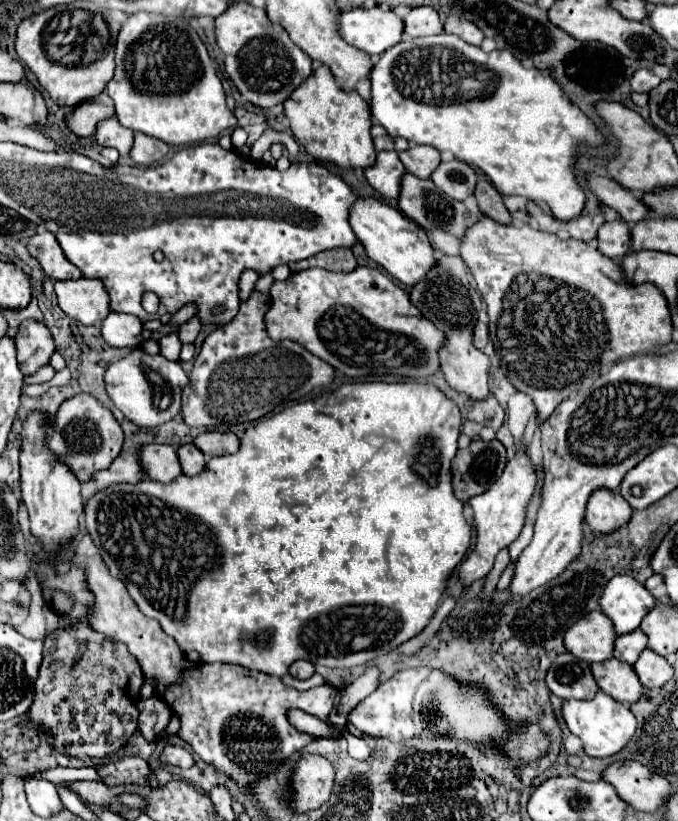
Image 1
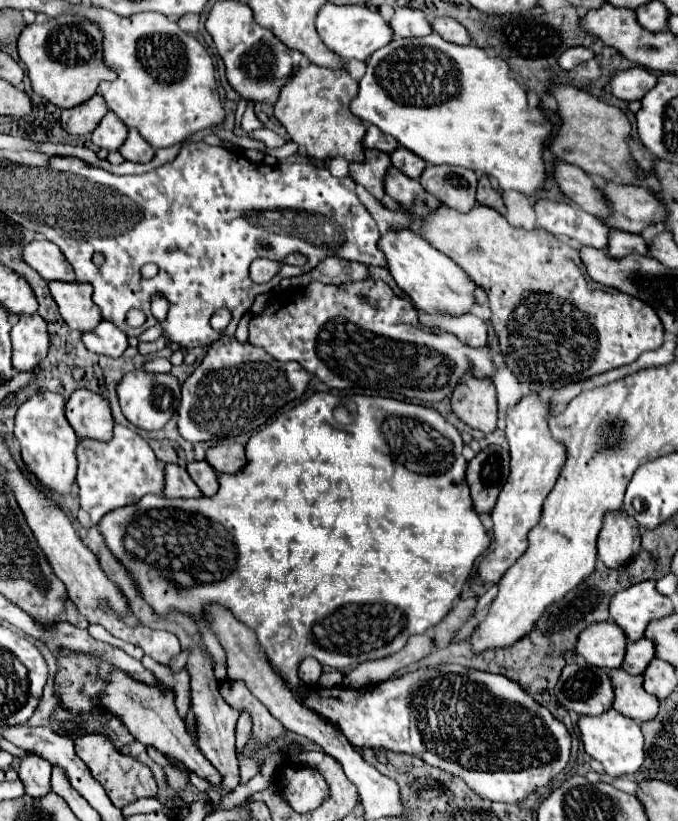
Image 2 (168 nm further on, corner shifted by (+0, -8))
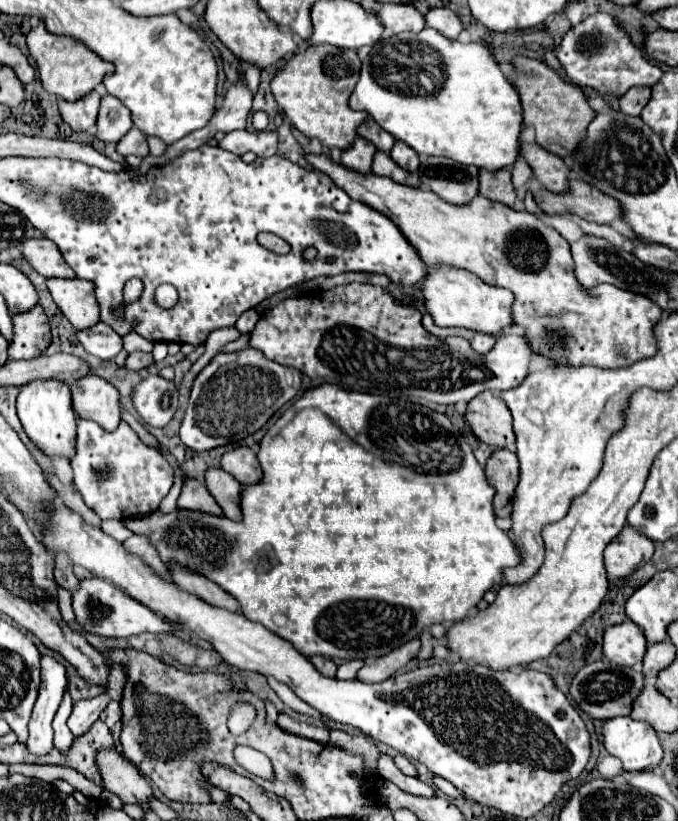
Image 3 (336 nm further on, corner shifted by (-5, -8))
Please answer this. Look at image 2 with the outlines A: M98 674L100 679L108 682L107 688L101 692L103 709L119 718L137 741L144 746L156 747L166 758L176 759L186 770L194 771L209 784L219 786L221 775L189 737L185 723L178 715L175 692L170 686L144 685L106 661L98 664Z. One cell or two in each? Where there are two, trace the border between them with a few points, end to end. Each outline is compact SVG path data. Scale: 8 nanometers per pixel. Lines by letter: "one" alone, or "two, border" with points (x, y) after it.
A: one

